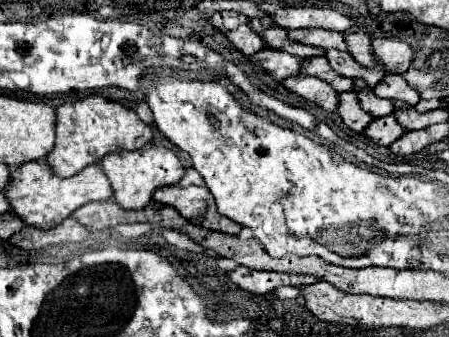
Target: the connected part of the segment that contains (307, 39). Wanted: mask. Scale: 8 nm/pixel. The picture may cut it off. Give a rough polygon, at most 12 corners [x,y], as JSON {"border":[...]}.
{"border":[[293,29],[289,37],[305,45],[347,51],[343,33]]}

